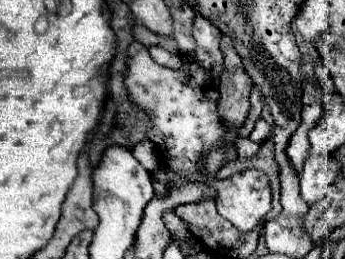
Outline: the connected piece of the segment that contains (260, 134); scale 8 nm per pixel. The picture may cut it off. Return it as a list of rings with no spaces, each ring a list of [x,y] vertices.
[[[260,117],[258,121],[256,121],[256,127],[254,127],[254,131],[250,133],[250,139],[252,141],[256,141],[256,143],[262,143],[268,135],[272,133],[272,127],[270,127],[270,123],[264,119],[264,117]]]

